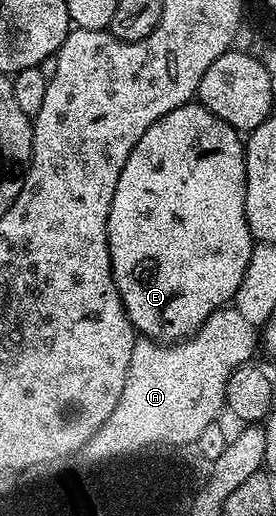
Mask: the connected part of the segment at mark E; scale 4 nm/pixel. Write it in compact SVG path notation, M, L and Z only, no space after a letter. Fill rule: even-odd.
M189 102L178 106L178 110L170 110L142 138L138 138L138 146L130 150L130 158L126 158L126 166L122 166L122 174L118 178L118 186L114 190L114 202L110 206L108 219L108 245L110 246L110 262L112 277L118 286L118 294L122 298L128 317L137 333L152 341L179 342L193 337L210 318L210 314L225 307L235 297L238 286L242 286L242 278L246 274L246 266L250 266L250 254L254 247L252 231L246 222L246 166L244 150L246 144L241 133L231 128L222 118L210 114L198 102Z

